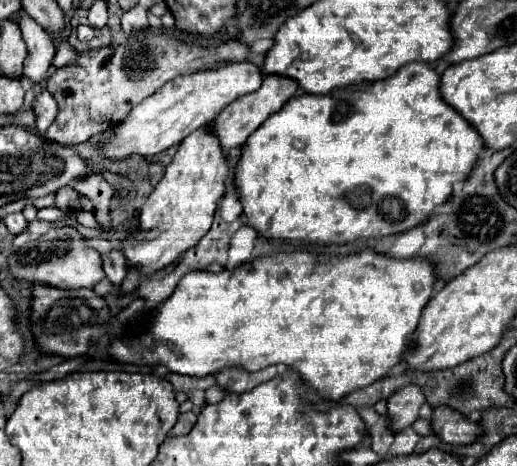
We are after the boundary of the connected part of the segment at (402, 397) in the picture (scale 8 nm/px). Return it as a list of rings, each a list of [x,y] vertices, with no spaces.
[[[405,386],[387,400],[387,418],[391,432],[401,432],[419,418],[419,408],[425,402],[423,392],[417,386]]]

